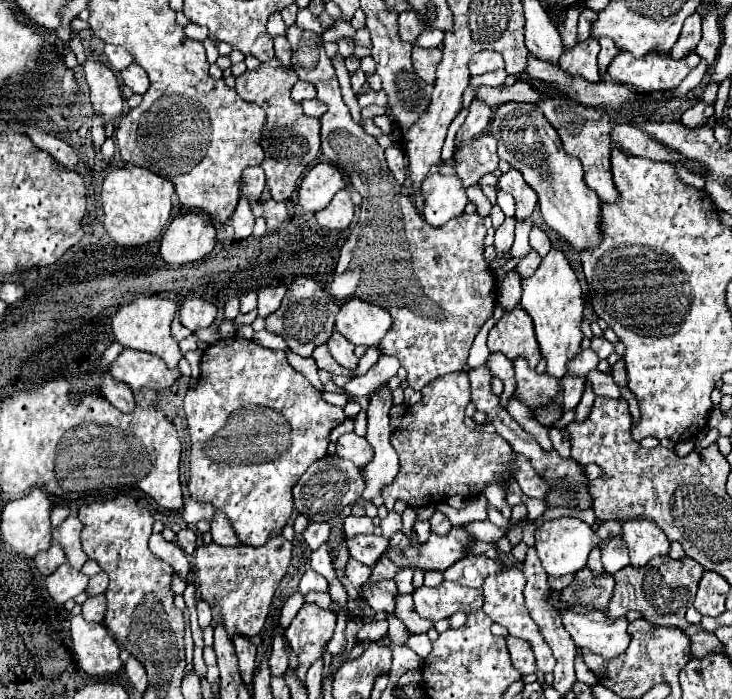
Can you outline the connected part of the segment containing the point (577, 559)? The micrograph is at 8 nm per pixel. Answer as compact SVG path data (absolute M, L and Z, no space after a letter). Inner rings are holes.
M559 517L553 521L545 521L537 531L535 531L535 549L537 549L537 557L543 563L543 569L547 571L547 575L553 577L561 577L567 573L577 573L585 567L589 551L599 545L599 537L595 535L595 531L583 523L581 519L575 517Z

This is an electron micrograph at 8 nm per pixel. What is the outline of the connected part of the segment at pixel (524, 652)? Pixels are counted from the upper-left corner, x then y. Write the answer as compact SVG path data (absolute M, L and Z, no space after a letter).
M511 635L505 637L507 639L507 649L511 653L511 661L513 665L525 675L525 673L535 673L535 659L533 659L533 651L529 647L529 643L521 641L521 639L515 639Z

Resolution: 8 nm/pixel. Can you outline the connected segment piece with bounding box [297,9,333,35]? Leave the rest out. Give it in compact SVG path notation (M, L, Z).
M301 9L299 11L299 15L297 15L297 23L303 27L303 29L311 29L311 31L317 31L319 35L321 33L325 33L325 31L329 31L333 25L327 25L327 27L323 27L321 25L321 21L309 11L309 9Z

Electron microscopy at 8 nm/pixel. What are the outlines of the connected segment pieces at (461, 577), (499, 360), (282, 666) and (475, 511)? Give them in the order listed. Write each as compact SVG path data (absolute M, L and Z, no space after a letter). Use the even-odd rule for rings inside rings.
M467 555L465 559L461 559L461 563L455 563L453 567L449 567L449 571L445 571L445 579L461 583L465 587L481 587L481 583L485 581L485 575L493 575L493 571L501 571L503 565L499 565L497 561L491 561L485 555Z
M489 355L489 367L495 371L495 377L499 377L505 385L505 391L499 397L499 403L503 409L507 409L507 401L513 397L517 381L515 381L515 371L513 371L513 363L509 359L505 359L505 355Z
M281 635L273 637L273 663L271 663L271 675L283 675L289 667L289 653L285 647L285 641Z
M481 494L469 501L466 508L462 510L456 510L446 503L440 503L437 506L437 510L445 514L453 526L457 526L476 520L483 521L487 519L487 505L488 501L486 497Z

